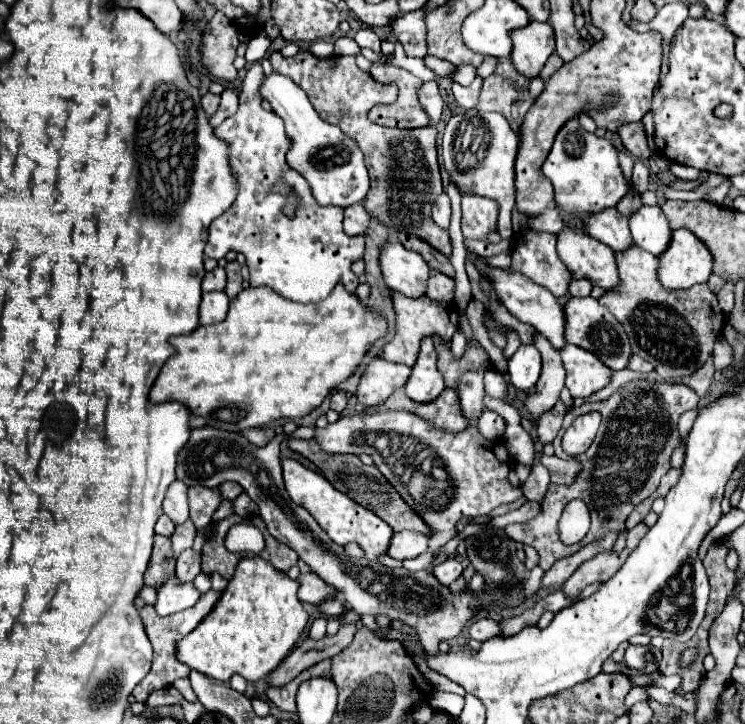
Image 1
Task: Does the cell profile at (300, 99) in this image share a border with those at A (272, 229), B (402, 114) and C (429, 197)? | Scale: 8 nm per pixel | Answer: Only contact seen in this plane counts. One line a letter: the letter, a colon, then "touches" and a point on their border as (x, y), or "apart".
A: touches (296, 170)
B: apart
C: touches (312, 104)

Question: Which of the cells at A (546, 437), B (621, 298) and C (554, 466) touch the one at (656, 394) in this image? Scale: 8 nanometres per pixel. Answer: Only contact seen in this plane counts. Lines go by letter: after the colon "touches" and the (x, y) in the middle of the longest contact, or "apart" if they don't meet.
A: touches (561, 424)
B: touches (666, 381)
C: touches (575, 476)

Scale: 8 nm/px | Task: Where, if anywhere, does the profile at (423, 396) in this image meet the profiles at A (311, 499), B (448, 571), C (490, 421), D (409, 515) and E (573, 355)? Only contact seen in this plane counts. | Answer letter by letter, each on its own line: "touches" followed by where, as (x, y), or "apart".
A: apart
B: apart
C: apart
D: apart
E: apart

